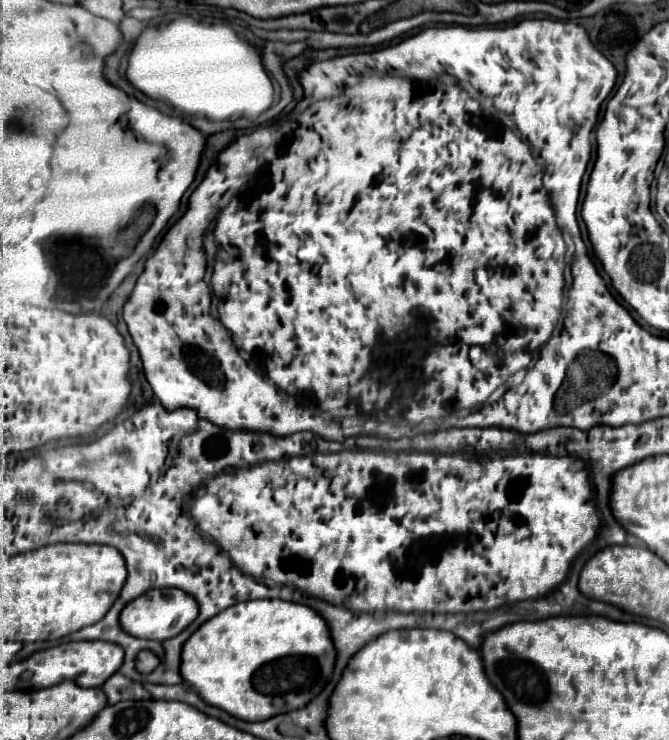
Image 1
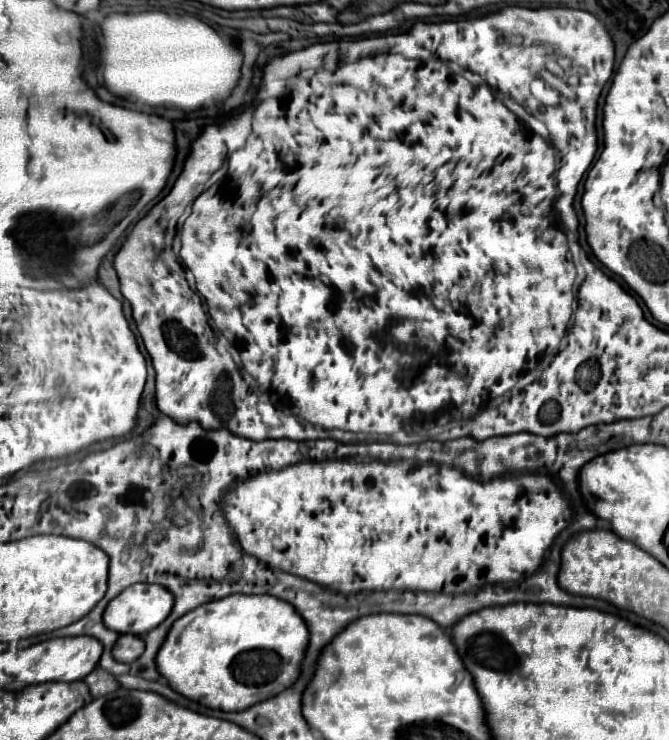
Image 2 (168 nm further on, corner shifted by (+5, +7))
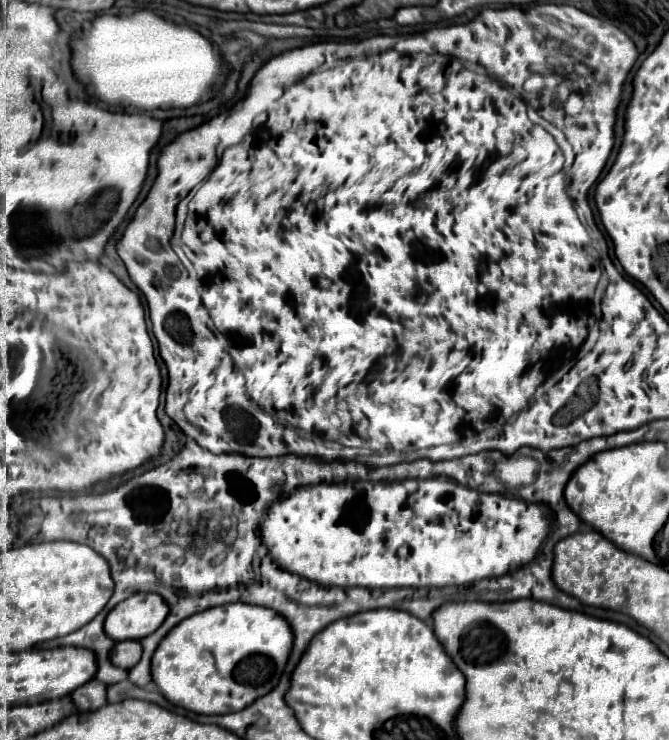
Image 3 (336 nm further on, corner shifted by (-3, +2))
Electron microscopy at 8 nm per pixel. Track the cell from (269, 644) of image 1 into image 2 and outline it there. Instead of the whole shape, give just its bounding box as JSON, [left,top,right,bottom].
[156,593,306,711]

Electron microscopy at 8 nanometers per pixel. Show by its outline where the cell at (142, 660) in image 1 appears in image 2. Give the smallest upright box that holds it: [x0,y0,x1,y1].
[112,635,144,663]

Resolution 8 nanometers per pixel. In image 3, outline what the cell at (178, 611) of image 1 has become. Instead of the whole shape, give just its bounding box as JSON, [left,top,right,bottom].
[104,594,170,642]

